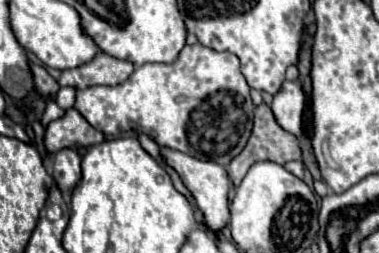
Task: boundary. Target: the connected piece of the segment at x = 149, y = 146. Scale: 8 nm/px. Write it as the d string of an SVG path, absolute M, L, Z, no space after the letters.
M137 134L137 140L139 140L139 144L143 146L143 150L145 150L145 152L149 152L153 158L157 158L157 160L159 160L159 164L161 164L161 166L165 166L163 158L161 158L161 154L159 154L159 146L157 146L149 136L145 136L145 134Z

